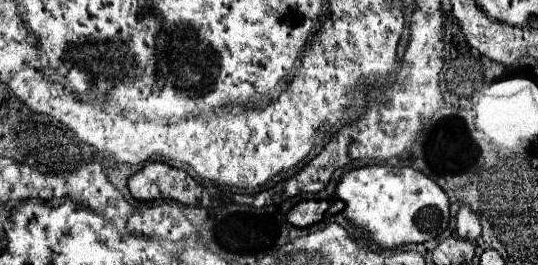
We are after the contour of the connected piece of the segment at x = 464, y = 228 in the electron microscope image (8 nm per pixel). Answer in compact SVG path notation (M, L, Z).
M461 206L457 212L457 234L469 242L477 240L481 234L481 224L479 224L475 212L467 206Z

